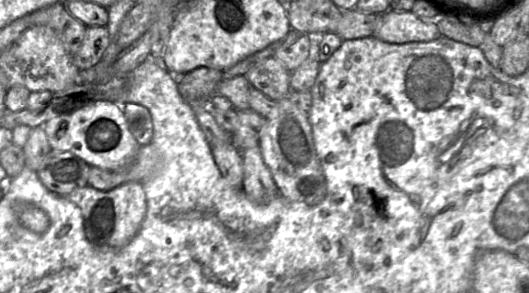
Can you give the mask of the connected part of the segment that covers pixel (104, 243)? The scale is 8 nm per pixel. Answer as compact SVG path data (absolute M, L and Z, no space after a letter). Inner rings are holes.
M126 182L107 191L86 186L65 197L81 209L87 240L94 247L103 250L126 246L138 233L147 210L145 191L140 182Z

